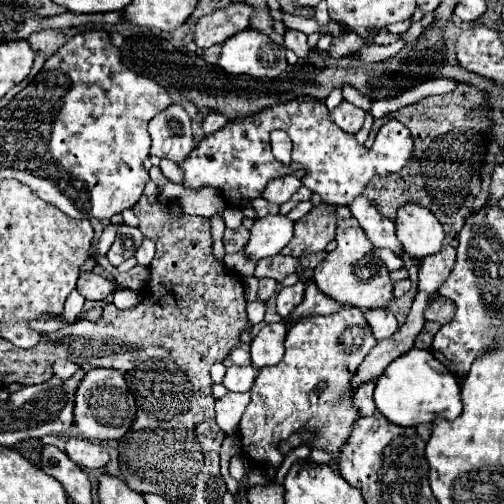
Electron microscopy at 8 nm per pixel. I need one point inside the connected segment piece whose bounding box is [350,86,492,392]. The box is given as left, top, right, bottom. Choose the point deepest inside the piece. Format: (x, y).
(449, 131)

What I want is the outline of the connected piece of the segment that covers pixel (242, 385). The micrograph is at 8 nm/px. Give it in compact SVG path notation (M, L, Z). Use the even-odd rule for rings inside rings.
M230 366L224 378L224 386L230 392L248 392L254 384L258 370L254 366Z

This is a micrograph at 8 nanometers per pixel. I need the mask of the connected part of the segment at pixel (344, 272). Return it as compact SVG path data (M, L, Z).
M336 206L338 214L338 230L336 242L338 246L324 258L322 268L316 266L314 280L316 286L330 298L338 302L348 302L358 308L384 308L392 300L392 280L388 276L386 266L372 256L374 244L368 240L364 230L358 226L356 218L352 218L346 206Z

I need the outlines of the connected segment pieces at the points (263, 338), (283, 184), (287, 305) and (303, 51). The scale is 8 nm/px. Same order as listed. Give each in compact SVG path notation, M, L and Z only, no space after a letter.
M284 322L278 324L266 324L252 340L252 364L256 368L264 366L276 366L284 356L284 338L286 338L286 326Z
M288 174L288 176L276 178L274 182L268 182L262 196L272 204L284 204L300 186L302 186L300 176L298 174Z
M296 282L290 288L282 288L276 296L276 312L282 316L282 320L288 320L292 310L302 302L304 298L304 282Z
M288 30L286 36L284 36L284 44L286 48L290 48L298 58L308 58L308 36L302 34L302 32L296 32L296 30Z

